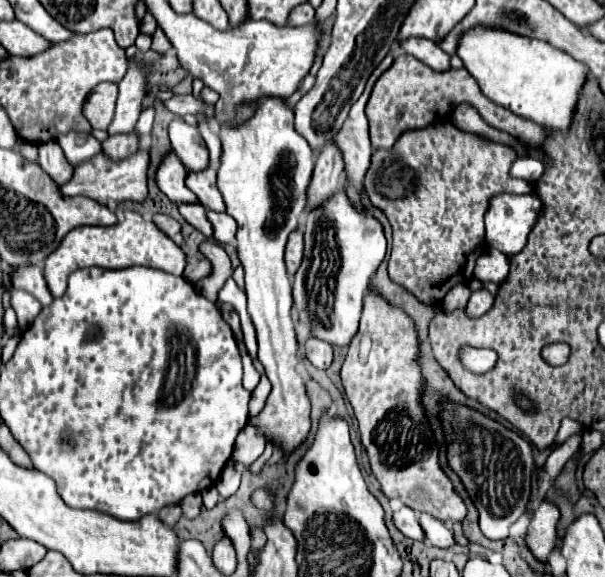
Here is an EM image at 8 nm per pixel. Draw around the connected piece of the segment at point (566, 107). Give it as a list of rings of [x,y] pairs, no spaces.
[[[472,28],[462,34],[458,56],[474,76],[484,96],[510,112],[554,132],[566,132],[574,120],[580,90],[588,80],[588,68],[550,44],[504,30]]]

